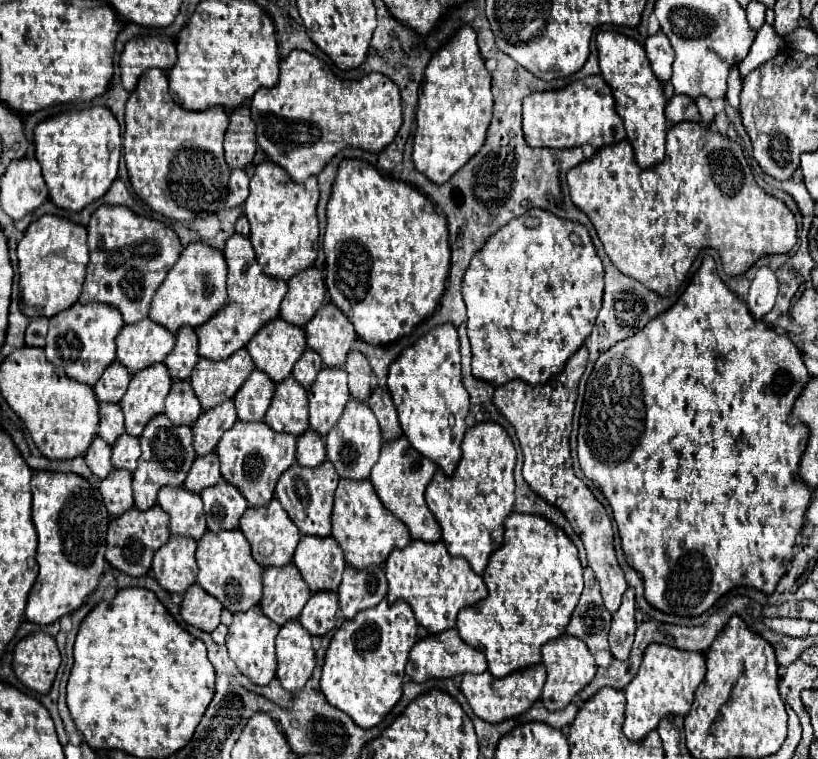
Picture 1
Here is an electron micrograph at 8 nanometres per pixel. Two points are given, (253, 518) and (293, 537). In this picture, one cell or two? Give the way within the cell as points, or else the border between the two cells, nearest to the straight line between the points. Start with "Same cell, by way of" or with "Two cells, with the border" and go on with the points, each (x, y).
Same cell, by way of (285, 538)

